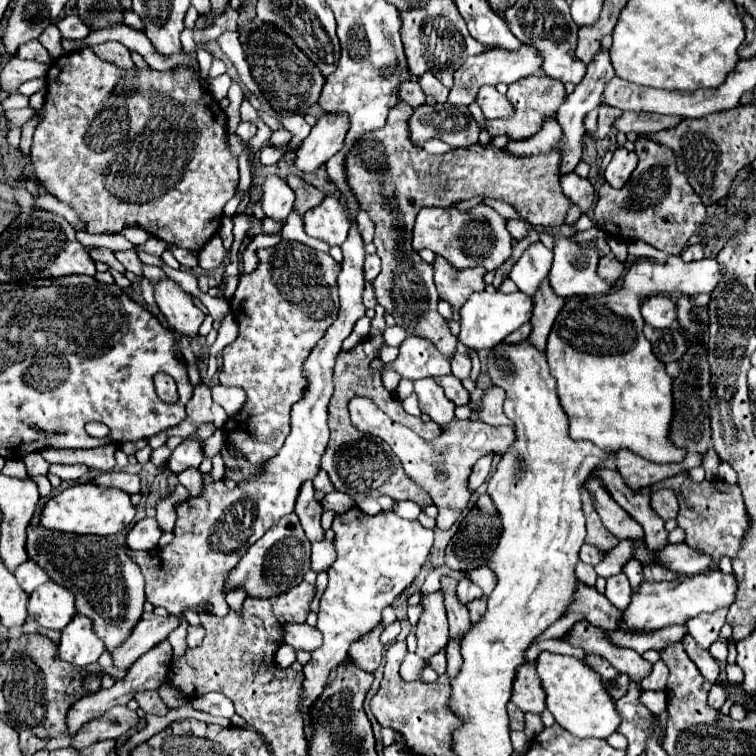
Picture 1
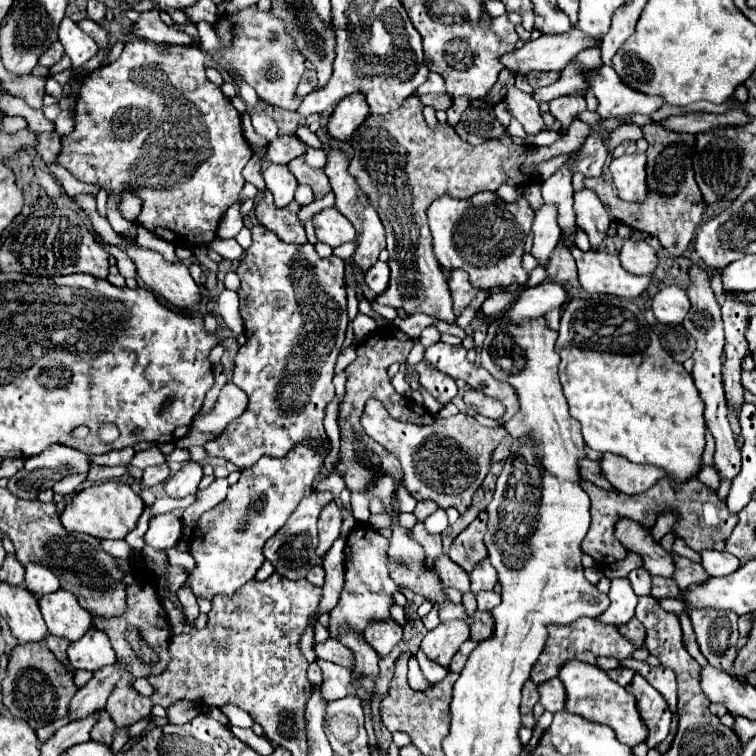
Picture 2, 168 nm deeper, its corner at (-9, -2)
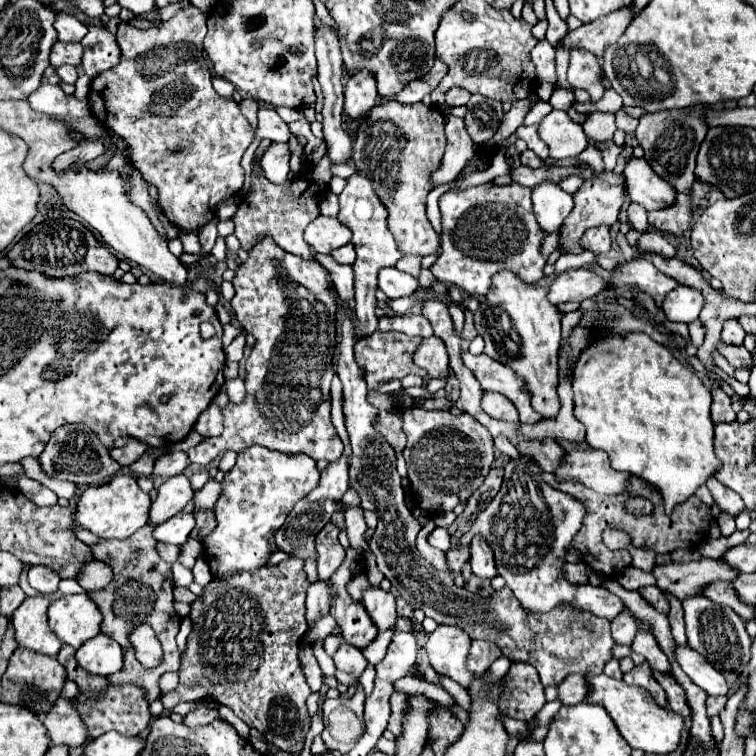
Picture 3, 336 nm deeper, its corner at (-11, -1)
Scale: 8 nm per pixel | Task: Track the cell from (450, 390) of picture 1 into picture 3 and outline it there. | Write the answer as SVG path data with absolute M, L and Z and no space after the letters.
M485 392L485 394L483 394L483 410L485 410L491 418L495 418L495 420L519 422L519 412L515 410L513 402L507 400L503 394Z

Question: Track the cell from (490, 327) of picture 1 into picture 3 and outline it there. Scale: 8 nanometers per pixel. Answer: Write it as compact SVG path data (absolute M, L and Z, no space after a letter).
M587 268L567 270L567 272L561 272L549 284L549 300L551 304L581 302L581 300L599 296L603 290L607 290L607 286L609 282L593 270L587 270Z

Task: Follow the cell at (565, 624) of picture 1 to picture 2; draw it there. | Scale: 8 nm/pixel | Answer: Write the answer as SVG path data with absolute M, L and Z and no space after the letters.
M625 577L611 579L609 597L611 597L609 609L605 613L601 613L597 620L611 625L627 623L635 615L635 607L637 607L637 595L633 593L629 579L625 579Z

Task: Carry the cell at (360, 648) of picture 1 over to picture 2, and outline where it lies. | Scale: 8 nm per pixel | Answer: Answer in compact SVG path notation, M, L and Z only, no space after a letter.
M393 619L383 623L373 623L363 633L365 641L377 651L379 657L387 657L391 649L401 641L401 635L403 635L403 629Z

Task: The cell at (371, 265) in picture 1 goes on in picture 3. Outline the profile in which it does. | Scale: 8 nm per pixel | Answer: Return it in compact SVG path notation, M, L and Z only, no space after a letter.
M381 268L377 276L379 288L385 292L387 298L401 298L401 296L411 296L419 284L411 274L399 272L397 268Z

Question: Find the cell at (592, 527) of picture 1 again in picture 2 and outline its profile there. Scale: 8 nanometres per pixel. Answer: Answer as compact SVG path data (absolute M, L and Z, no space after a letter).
M663 477L649 491L639 493L639 495L621 495L621 493L615 495L615 491L605 491L589 481L583 481L581 487L587 491L587 495L591 499L591 529L589 529L587 537L583 539L581 547L585 553L589 553L597 561L599 567L611 565L613 559L619 561L627 555L625 547L613 535L613 525L621 517L629 517L645 527L653 527L659 511L675 509L675 511L679 511L681 517L673 525L673 531L695 551L713 549L713 545L717 541L729 539L729 535L733 533L733 527L737 525L737 513L729 513L727 501L721 501L715 491L711 491L709 487L705 487L699 481L699 477L691 477L685 483L677 483L677 485L673 485L669 477Z

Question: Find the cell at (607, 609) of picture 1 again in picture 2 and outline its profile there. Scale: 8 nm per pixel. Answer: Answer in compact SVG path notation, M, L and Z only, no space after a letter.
M633 617L629 623L625 625L617 625L617 629L621 633L625 633L625 637L629 637L631 641L635 641L637 645L643 645L643 639L645 639L645 629L641 627L641 623Z

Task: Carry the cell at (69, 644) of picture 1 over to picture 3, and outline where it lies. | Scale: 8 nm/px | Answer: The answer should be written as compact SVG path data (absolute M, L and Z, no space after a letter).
M97 634L77 650L77 662L91 674L111 676L123 668L123 650L105 634Z

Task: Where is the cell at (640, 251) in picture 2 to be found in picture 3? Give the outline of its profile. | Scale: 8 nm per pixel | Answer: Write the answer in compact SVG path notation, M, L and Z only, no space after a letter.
M649 230L639 238L637 252L657 252L657 254L663 254L663 256L671 258L671 256L677 254L677 248L663 232Z

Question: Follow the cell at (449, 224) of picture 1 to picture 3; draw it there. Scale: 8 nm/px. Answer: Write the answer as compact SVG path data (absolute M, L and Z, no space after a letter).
M511 182L507 186L481 184L473 188L451 188L439 198L443 236L443 254L431 266L439 280L457 284L459 288L485 296L491 288L491 278L499 270L513 270L525 282L543 280L547 256L541 254L541 244L547 234L539 230L531 206L531 190Z

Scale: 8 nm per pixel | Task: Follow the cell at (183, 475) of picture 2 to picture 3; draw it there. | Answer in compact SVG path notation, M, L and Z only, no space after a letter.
M183 474L173 476L167 482L163 482L157 492L159 496L151 504L151 510L149 510L149 522L153 526L159 526L167 522L169 518L173 518L175 514L183 512L185 506L193 500L193 488L189 484L189 478Z

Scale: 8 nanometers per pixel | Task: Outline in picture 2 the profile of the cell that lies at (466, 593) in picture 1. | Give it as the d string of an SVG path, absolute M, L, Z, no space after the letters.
M485 559L471 571L471 593L477 595L479 591L491 591L495 585L497 585L497 573L489 563L489 559Z

